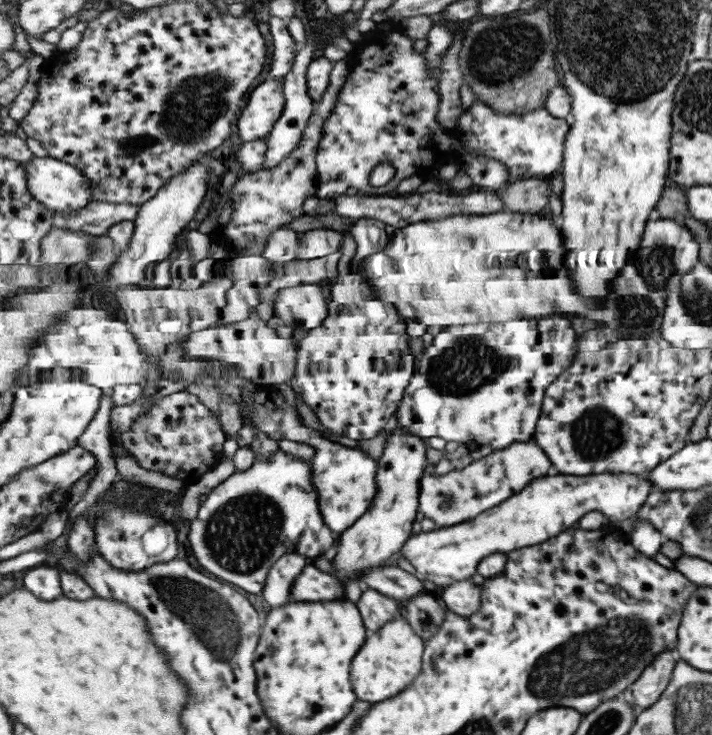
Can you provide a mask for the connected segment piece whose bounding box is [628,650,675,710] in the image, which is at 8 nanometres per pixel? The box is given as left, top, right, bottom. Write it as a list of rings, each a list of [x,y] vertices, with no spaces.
[[[671,650],[661,651],[641,672],[641,676],[631,683],[628,688],[633,697],[631,702],[638,710],[651,706],[660,697],[667,686],[673,664],[675,660],[671,658]]]

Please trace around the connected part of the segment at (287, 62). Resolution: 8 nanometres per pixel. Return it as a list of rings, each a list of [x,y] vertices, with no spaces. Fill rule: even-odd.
[[[271,16],[268,24],[269,33],[272,38],[273,56],[269,79],[284,82],[287,74],[295,66],[295,58],[299,54],[301,46],[295,43],[293,36],[287,30],[287,19]]]

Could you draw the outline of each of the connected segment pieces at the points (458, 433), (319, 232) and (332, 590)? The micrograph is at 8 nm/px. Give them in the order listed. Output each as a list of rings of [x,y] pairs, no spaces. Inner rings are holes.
[[[548,315],[539,319],[511,320],[511,322],[507,321],[505,324],[467,324],[467,326],[443,327],[433,338],[432,344],[416,356],[417,371],[414,378],[411,379],[410,386],[406,388],[406,396],[398,408],[393,423],[405,427],[409,432],[415,436],[420,436],[422,439],[439,436],[439,438],[449,442],[461,442],[469,447],[483,444],[483,446],[490,446],[491,449],[495,450],[507,448],[507,446],[519,441],[534,439],[543,412],[542,408],[547,389],[574,363],[576,355],[580,352],[577,334],[573,330],[573,322],[569,319],[569,316]]]
[[[317,229],[300,233],[297,256],[301,260],[323,258],[339,252],[343,244],[343,234],[337,230]]]
[[[307,566],[293,586],[293,598],[299,602],[337,600],[339,596],[343,596],[341,582],[317,566]]]

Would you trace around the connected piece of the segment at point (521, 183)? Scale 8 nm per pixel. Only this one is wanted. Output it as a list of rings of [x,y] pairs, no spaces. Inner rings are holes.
[[[532,178],[512,182],[494,192],[502,198],[509,211],[541,214],[541,210],[551,202],[553,190],[551,184]]]

